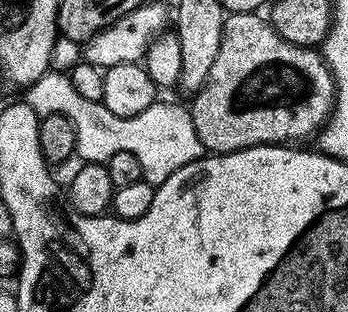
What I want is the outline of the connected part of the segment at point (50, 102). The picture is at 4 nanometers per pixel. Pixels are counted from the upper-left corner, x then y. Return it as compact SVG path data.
M48 70L27 87L26 102L38 116L65 115L72 122L76 134L76 155L82 157L84 163L107 164L114 153L134 153L144 170L143 182L159 185L170 177L170 173L190 165L205 154L194 129L192 112L185 104L183 107L180 103L157 101L134 117L118 117L110 113L103 103L86 101L86 97L81 97L78 89L74 89L67 74L56 70Z

